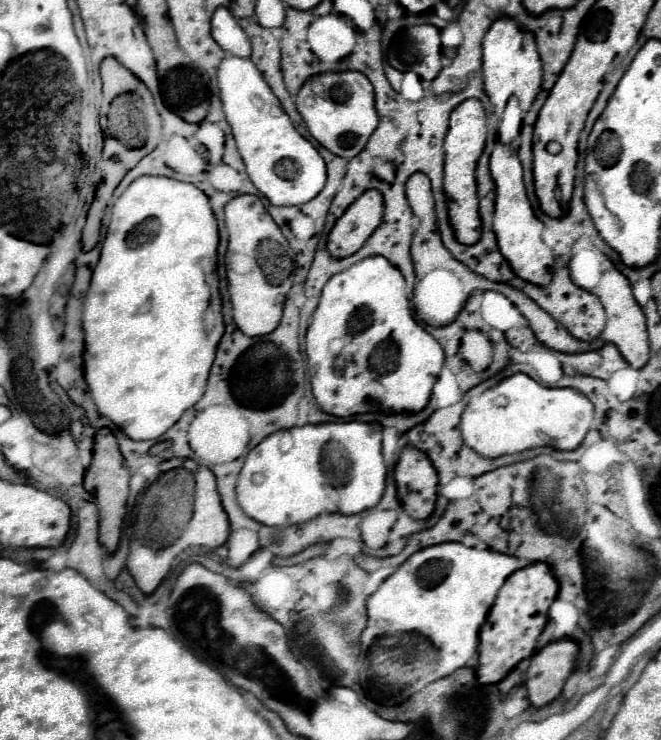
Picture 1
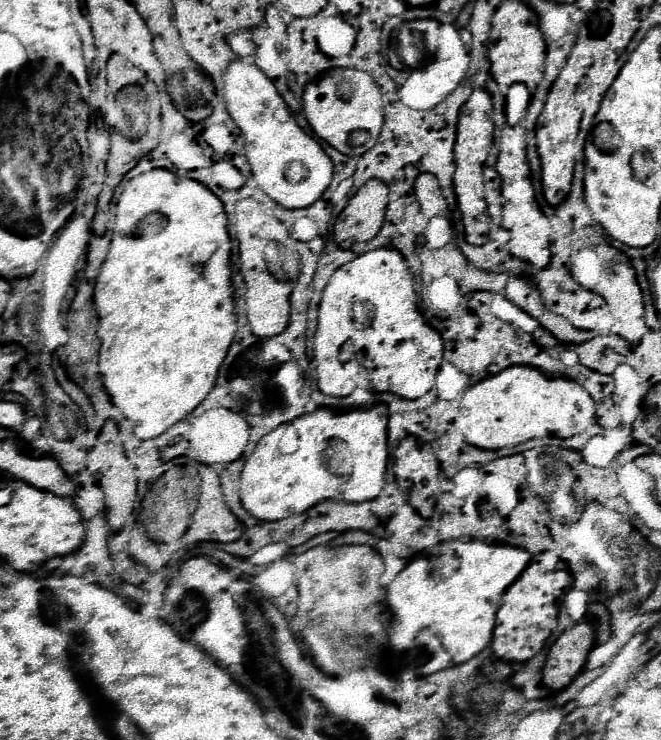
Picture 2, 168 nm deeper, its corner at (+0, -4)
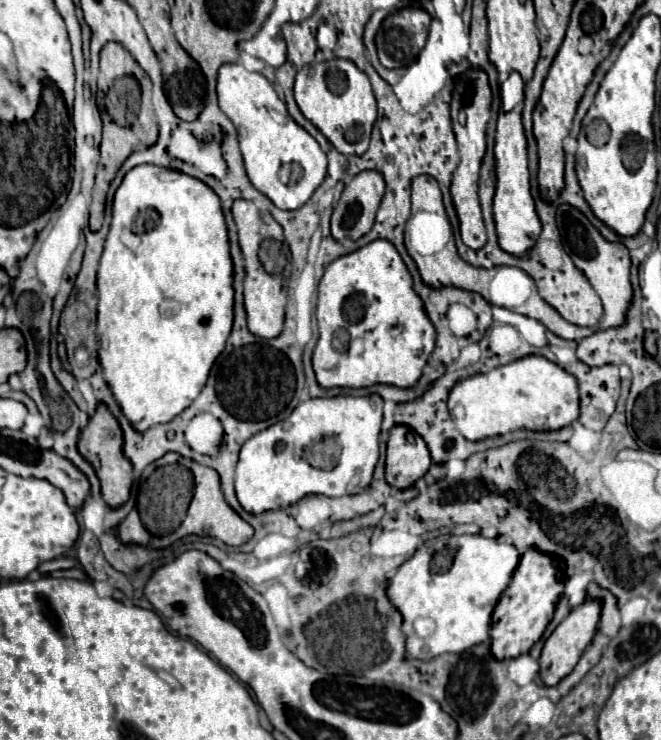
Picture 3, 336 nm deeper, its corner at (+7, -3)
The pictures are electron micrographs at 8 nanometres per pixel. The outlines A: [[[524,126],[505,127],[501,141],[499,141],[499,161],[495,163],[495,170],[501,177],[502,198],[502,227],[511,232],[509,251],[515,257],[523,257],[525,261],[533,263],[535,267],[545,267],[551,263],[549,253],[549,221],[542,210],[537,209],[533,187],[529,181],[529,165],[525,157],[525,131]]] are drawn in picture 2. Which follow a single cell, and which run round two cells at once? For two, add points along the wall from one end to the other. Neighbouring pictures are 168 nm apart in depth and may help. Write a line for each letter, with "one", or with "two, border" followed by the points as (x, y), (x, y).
A: one

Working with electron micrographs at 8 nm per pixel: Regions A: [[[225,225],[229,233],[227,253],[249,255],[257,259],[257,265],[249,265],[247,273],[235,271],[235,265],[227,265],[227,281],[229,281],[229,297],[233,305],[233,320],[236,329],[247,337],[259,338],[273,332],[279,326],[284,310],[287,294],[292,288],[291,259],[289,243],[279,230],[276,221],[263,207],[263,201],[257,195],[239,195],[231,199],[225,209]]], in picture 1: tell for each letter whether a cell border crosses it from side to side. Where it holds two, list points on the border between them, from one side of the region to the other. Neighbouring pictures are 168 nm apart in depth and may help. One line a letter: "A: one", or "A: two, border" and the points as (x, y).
A: one

